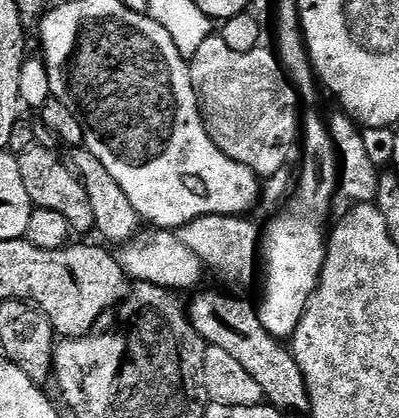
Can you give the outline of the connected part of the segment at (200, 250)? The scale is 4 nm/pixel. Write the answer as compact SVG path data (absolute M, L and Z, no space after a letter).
M209 215L190 222L188 226L168 229L163 232L170 243L193 252L207 267L216 269L224 278L244 287L251 283L254 259L258 257L260 233L239 216Z

